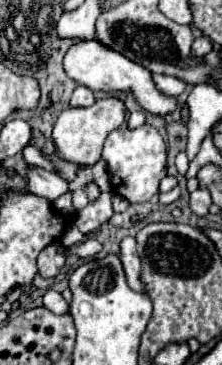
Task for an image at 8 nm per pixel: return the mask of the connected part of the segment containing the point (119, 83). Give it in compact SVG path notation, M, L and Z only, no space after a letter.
M89 39L89 41L75 41L69 51L63 57L63 67L65 73L75 79L79 85L85 85L93 91L133 91L137 103L141 105L141 109L149 111L149 113L159 113L159 115L167 115L177 107L177 99L175 97L165 97L161 95L153 81L151 81L151 73L143 67L137 65L135 61L129 61L123 53L103 45L97 39Z

